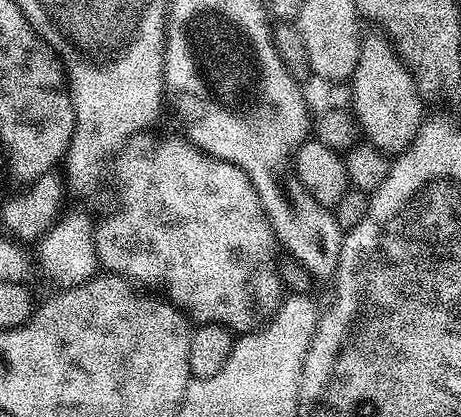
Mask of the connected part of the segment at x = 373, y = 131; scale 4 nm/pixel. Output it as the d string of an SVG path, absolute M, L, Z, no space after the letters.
M366 35L361 42L358 64L351 77L353 105L351 111L364 139L386 154L400 154L417 137L423 123L423 97L417 91L409 67L401 61L384 35Z

